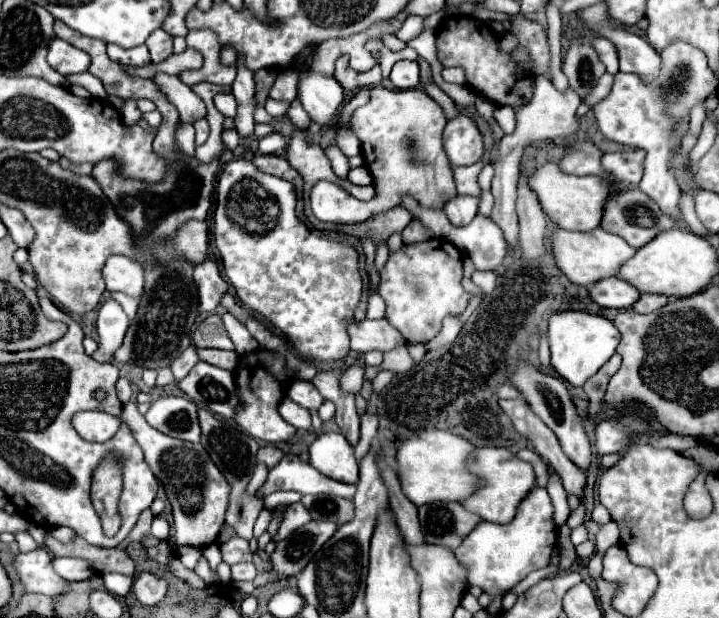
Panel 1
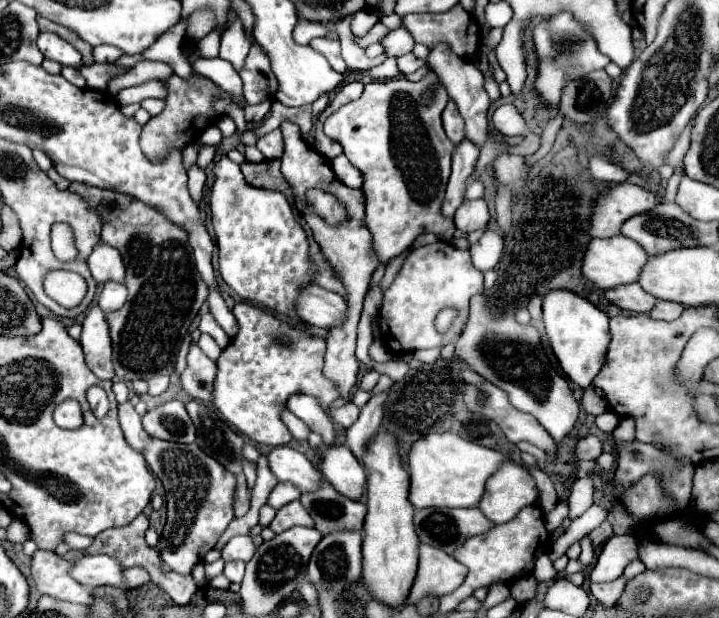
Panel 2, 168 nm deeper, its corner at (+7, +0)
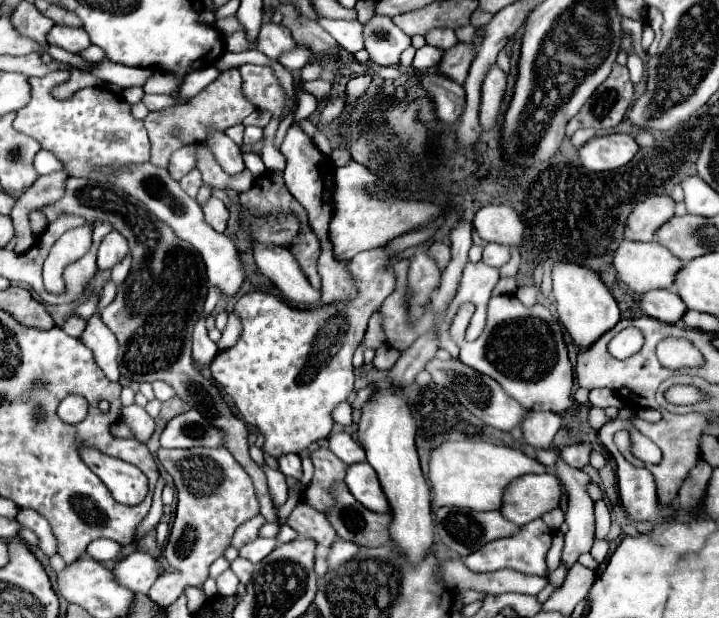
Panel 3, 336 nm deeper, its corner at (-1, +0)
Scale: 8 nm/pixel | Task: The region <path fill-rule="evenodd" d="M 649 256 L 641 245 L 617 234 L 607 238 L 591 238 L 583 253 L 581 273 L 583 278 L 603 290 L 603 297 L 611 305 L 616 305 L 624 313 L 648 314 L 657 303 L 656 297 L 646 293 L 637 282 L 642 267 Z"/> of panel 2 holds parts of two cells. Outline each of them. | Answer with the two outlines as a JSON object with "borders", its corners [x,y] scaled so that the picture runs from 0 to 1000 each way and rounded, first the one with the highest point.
{"borders":[[[[862,379],[844,385],[822,385],[811,409],[808,442],[822,460],[843,469],[857,461],[886,456],[889,442],[901,419],[903,414],[892,396]]],[[[887,456],[864,460],[839,469],[839,481],[850,494],[857,494],[868,506],[901,508],[914,490],[912,481],[898,474]]]]}

